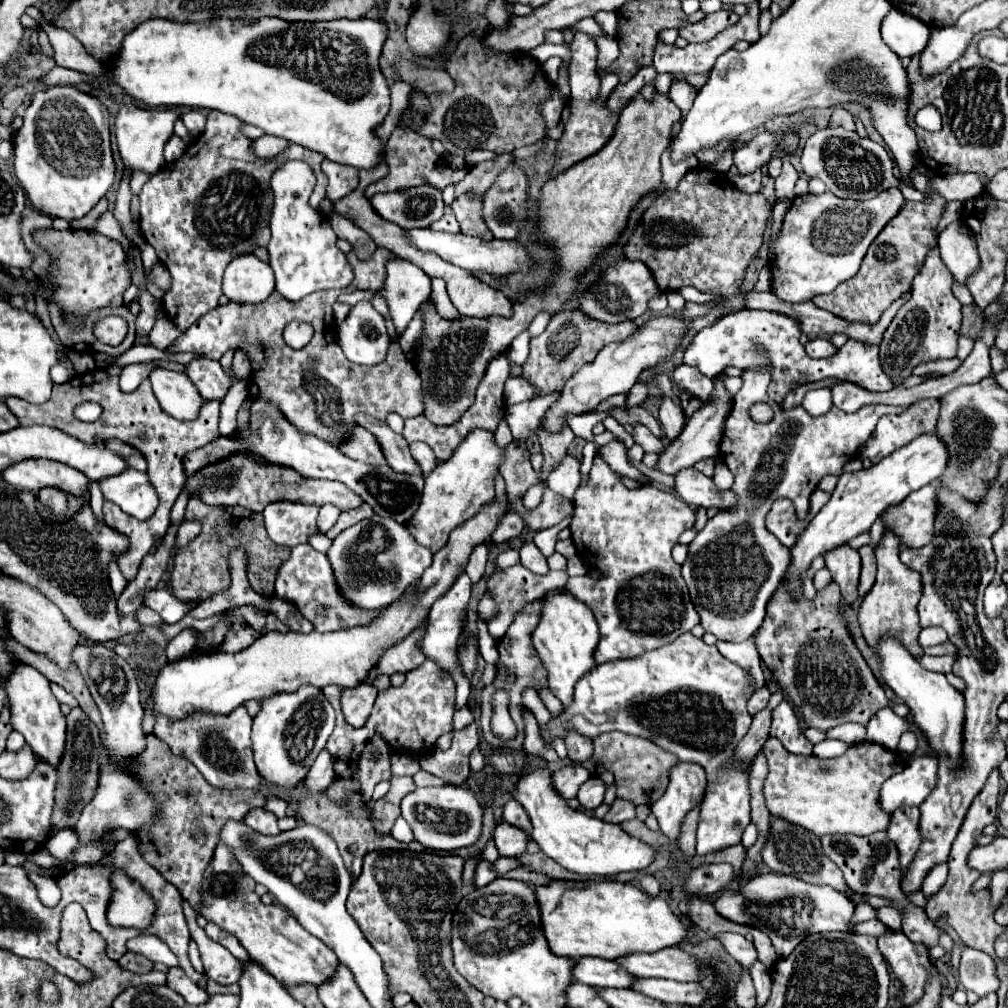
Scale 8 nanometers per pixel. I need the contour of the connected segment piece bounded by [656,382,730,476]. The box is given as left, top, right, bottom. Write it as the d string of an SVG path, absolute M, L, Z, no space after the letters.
M714 382L716 388L712 392L712 402L708 406L702 406L682 428L682 432L678 434L678 438L674 438L674 442L662 452L660 460L658 460L658 470L664 474L674 476L674 472L678 472L678 468L686 468L696 464L702 458L708 456L716 456L720 452L720 440L722 440L722 428L724 428L724 420L728 416L728 408L730 408L730 394L726 392L726 388L718 382Z

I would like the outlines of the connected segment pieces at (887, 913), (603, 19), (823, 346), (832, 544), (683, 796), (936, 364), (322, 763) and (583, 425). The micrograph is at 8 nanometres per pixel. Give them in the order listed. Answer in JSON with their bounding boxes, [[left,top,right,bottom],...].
[[878,906,902,930],[594,11,619,36],[806,338,838,358],[784,434,950,600],[652,762,706,840],[912,358,960,376],[306,748,336,790],[567,412,609,441]]

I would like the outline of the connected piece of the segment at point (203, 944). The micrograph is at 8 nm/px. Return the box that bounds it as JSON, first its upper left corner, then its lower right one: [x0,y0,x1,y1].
[182,900,242,984]

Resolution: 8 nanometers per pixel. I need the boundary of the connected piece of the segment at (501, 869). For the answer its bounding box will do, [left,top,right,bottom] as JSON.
[492,858,518,876]

